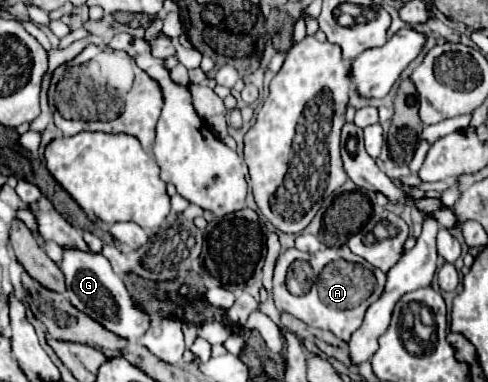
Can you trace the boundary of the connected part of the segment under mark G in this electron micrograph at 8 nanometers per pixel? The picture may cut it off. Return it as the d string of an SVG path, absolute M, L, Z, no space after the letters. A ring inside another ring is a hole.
M69 249L69 251L63 251L63 261L59 263L59 267L67 281L65 299L77 311L83 311L91 319L95 319L99 325L103 325L107 331L111 331L123 339L139 339L147 333L151 317L147 315L147 311L143 311L143 307L139 307L133 301L123 279L113 273L109 261L103 255Z

